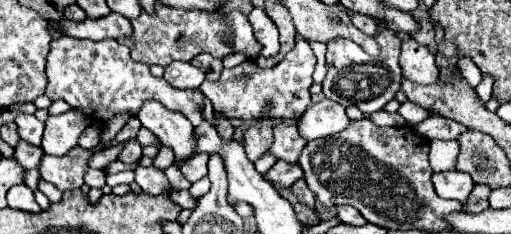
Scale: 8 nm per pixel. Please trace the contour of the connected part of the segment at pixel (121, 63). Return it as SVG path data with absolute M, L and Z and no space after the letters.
M60 38L50 44L48 60L46 60L48 88L46 96L50 100L66 100L72 108L84 112L92 122L108 124L118 114L138 116L140 106L148 100L156 100L170 110L182 112L194 126L198 126L204 116L198 110L202 104L200 90L178 90L172 88L164 78L154 78L146 64L134 62L130 58L128 46L118 44L116 40L76 40L76 38Z

